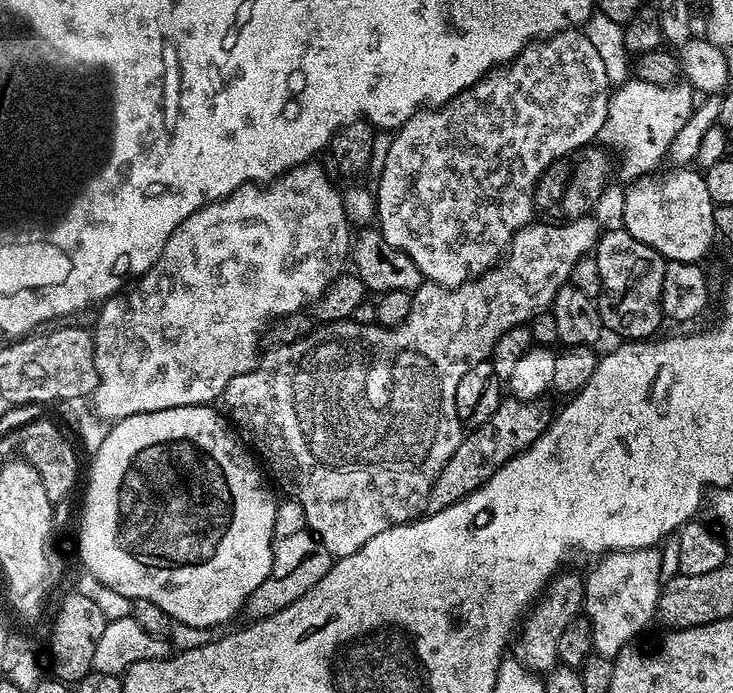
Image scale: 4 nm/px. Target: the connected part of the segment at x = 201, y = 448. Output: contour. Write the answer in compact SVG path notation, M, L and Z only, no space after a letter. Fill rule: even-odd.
M207 404L174 406L170 410L154 410L150 414L134 414L125 420L115 421L95 445L96 457L93 458L92 469L88 472L84 513L80 516L80 560L84 563L85 570L98 583L105 584L110 591L117 592L120 596L129 596L129 601L145 600L154 602L154 606L162 606L162 610L166 610L166 614L171 616L177 625L185 624L188 628L216 628L219 624L234 619L236 615L241 615L254 590L271 575L276 496L268 489L269 481L257 457L249 451L245 441L229 427L225 417L220 417L214 409L215 407Z

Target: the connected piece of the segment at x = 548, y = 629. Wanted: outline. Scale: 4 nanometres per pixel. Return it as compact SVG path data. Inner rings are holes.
M566 572L557 575L543 595L535 601L534 609L519 633L520 645L517 646L516 652L514 648L515 657L520 664L537 674L547 674L560 664L558 642L562 642L566 626L570 626L572 621L581 615L584 607L584 580L572 572Z

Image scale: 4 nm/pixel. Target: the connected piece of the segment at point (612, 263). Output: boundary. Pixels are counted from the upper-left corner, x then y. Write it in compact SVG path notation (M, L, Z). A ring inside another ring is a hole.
M623 230L605 231L595 246L594 255L602 278L598 307L605 329L616 336L624 336L620 338L628 342L655 337L659 333L656 331L660 328L660 320L665 319L660 305L664 257Z

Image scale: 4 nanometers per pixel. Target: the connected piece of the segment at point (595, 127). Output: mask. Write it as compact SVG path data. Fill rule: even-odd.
M569 30L542 40L533 40L525 48L520 49L518 55L514 56L510 63L493 68L462 94L451 97L448 103L440 105L439 108L425 108L416 112L401 128L395 129L390 139L390 150L386 154L386 162L382 166L382 174L374 184L376 220L380 235L386 243L405 252L413 260L425 281L455 290L467 284L468 281L476 279L477 276L483 276L489 268L501 263L502 257L507 253L517 232L533 223L532 211L536 208L535 188L540 175L555 160L568 155L571 157L579 153L580 149L589 147L599 137L609 110L610 85L606 76L605 63L602 62L601 56L594 50L593 43L583 31Z

